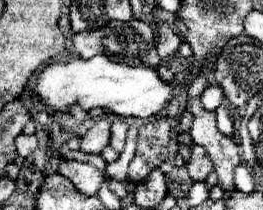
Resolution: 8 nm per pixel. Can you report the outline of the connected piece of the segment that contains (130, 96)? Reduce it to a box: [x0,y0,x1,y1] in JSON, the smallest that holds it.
[35,55,173,117]

